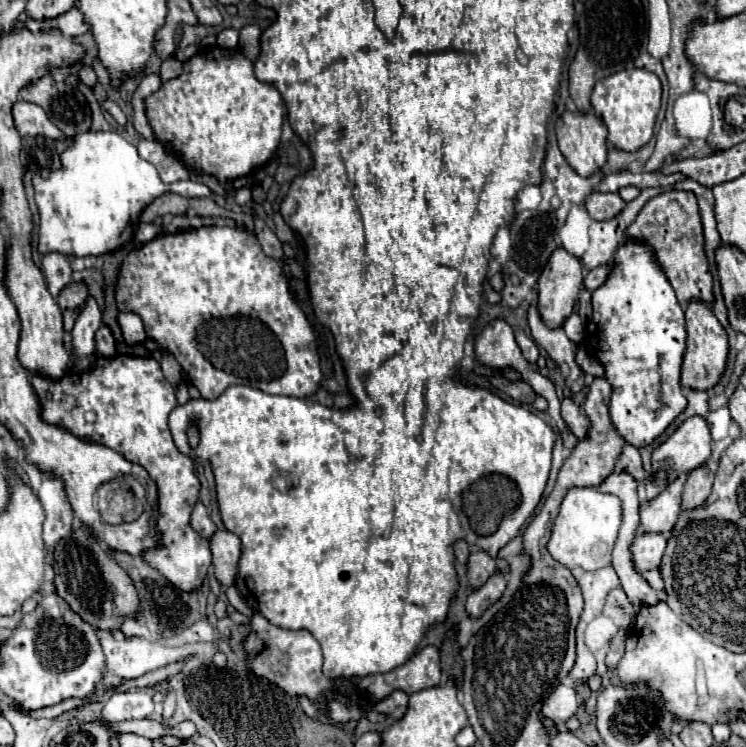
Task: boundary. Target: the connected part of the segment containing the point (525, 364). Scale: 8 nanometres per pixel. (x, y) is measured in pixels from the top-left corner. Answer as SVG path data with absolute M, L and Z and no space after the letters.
M502 318L490 320L490 322L482 328L482 332L478 334L478 338L476 338L476 362L484 364L484 366L492 366L492 368L512 366L514 370L521 374L522 379L530 384L536 394L540 394L540 396L544 396L544 398L548 400L548 414L552 416L554 424L556 424L560 430L566 428L564 420L560 418L560 400L558 400L558 396L556 396L556 390L554 390L552 382L550 382L548 377L543 376L538 371L536 365L530 364L530 362L522 356L518 344L516 344L516 340L514 340L514 332L512 332L512 328L510 328Z

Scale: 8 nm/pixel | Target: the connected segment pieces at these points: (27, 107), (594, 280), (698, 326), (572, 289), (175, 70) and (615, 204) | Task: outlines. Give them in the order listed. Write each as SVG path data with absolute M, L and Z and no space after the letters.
M16 102L12 108L12 116L20 136L46 136L52 140L64 138L64 134L60 134L60 130L48 120L46 112L36 104Z
M606 264L606 266L598 266L598 268L590 270L588 276L586 276L586 280L584 280L584 288L590 290L590 292L594 292L598 286L604 284L608 272L610 272L610 264Z
M692 300L686 304L686 352L684 352L684 362L682 362L682 386L684 388L694 388L694 390L708 390L712 388L720 374L724 372L726 358L728 358L728 336L718 322L718 318L712 314L710 306L700 300Z
M556 248L538 278L538 310L540 310L542 320L550 328L562 326L564 320L572 314L574 304L578 300L578 292L582 288L582 280L584 280L584 266L582 266L580 258L572 256L564 248Z
M170 56L170 58L166 58L166 60L162 62L162 68L160 68L160 78L162 78L162 82L166 82L166 80L170 80L170 78L176 78L182 70L183 63L180 62L178 58Z
M592 192L586 198L586 210L588 210L590 218L594 218L594 220L614 218L622 208L624 208L624 200L618 194Z

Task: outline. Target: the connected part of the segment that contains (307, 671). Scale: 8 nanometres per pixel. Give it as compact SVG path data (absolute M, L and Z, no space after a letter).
M260 612L252 616L252 632L244 642L244 650L250 654L248 664L256 676L268 678L270 682L278 684L286 694L292 698L296 696L308 696L312 702L326 702L330 710L330 718L336 726L342 726L350 720L350 710L340 700L328 702L322 698L322 692L332 688L332 682L322 674L322 650L318 640L308 630L286 630L280 626L270 624Z

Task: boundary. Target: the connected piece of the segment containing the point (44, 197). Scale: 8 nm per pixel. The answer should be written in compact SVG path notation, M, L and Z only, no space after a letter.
M80 132L74 136L72 144L60 154L62 168L54 170L48 178L34 176L32 184L36 190L36 204L40 212L40 232L38 232L38 252L62 252L64 256L102 256L114 252L134 237L134 228L138 226L140 212L166 192L174 192L186 198L210 196L210 188L194 180L180 180L164 184L158 176L158 170L138 156L134 144L126 142L118 132Z

